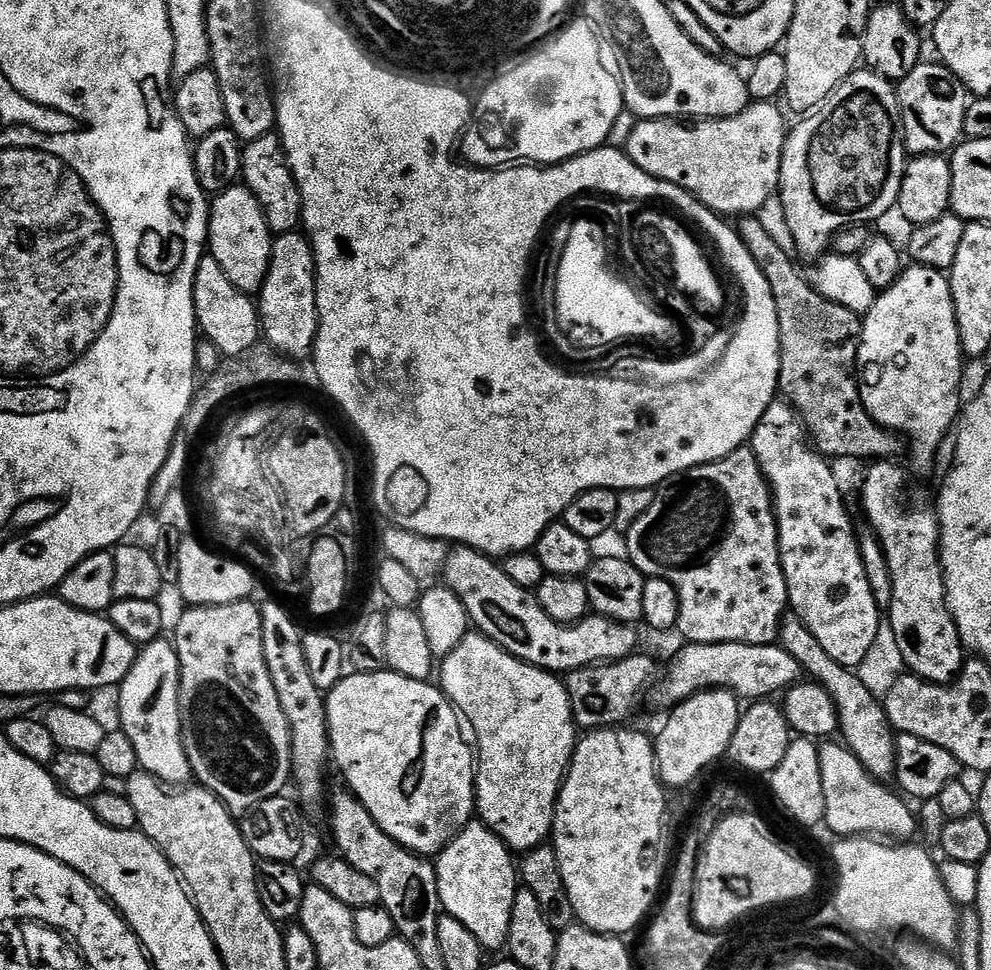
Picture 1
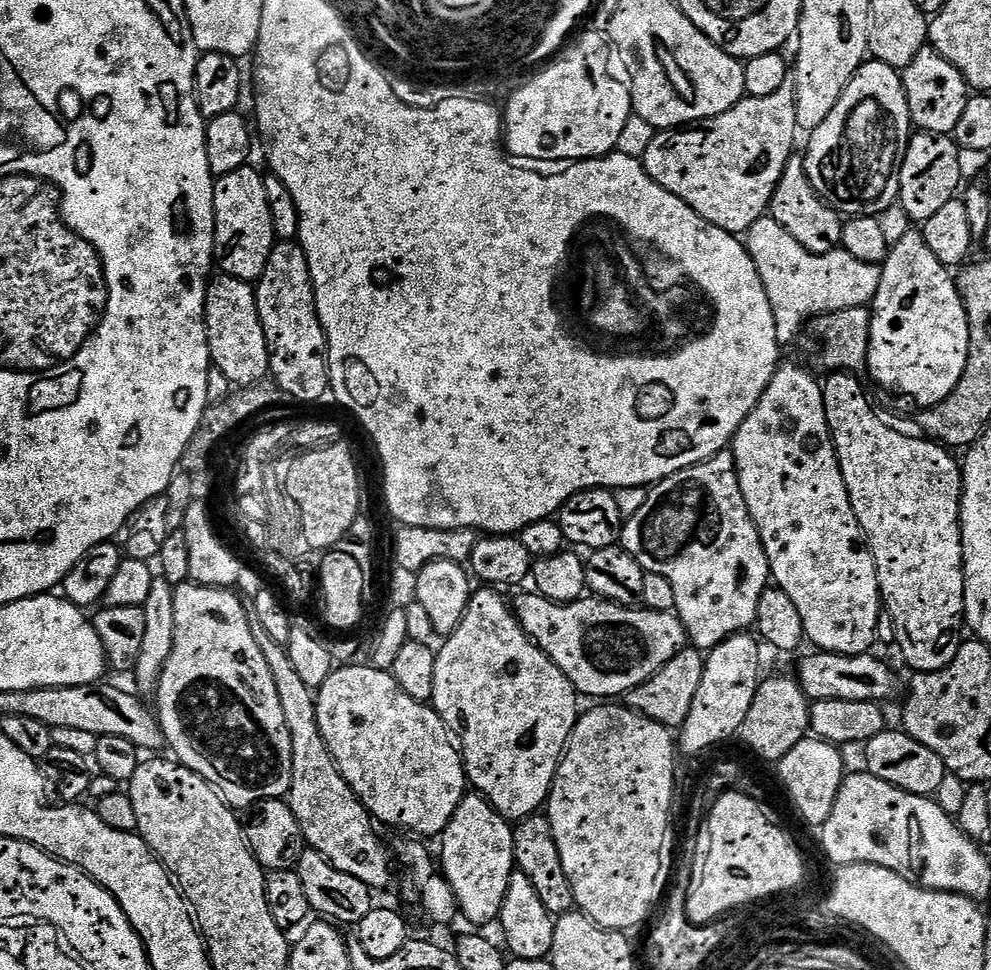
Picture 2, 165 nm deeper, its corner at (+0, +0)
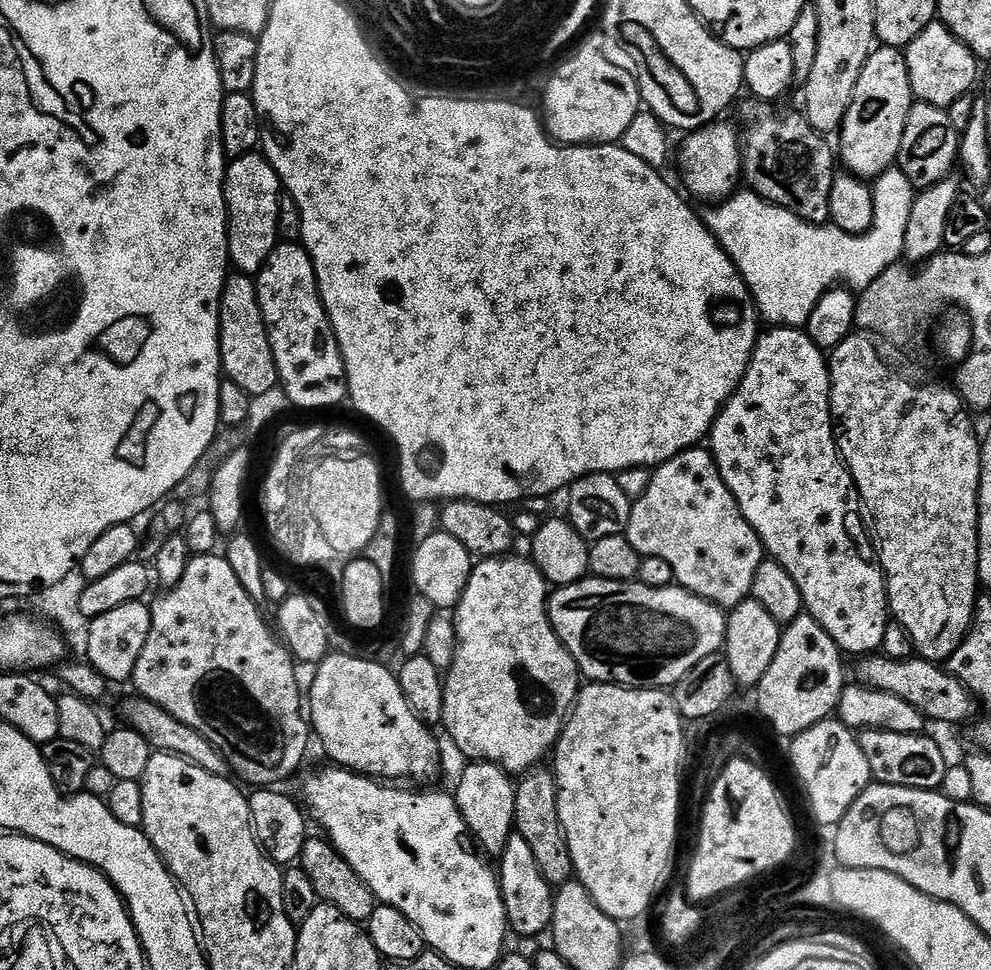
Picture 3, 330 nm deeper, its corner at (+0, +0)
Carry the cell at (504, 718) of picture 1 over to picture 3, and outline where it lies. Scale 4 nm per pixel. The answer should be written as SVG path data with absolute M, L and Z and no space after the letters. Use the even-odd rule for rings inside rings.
M516 554L497 556L495 560L480 560L475 565L466 582L466 590L462 594L459 604L454 609L456 633L458 634L458 650L454 654L454 662L447 669L444 680L444 719L442 728L448 731L450 739L456 743L456 748L462 755L468 756L469 761L485 760L496 764L509 774L523 774L539 765L544 755L551 753L556 747L556 742L564 730L564 721L568 713L572 711L572 705L576 703L576 697L580 694L582 677L580 668L574 662L574 658L566 650L566 646L558 638L548 620L548 598L550 585L544 579L544 575L537 570L535 564L527 559L519 560Z

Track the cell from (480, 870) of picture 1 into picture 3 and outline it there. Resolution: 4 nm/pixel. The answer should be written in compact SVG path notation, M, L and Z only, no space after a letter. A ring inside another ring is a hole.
M478 760L465 763L465 765L464 773L461 774L460 781L457 782L456 789L454 789L456 805L473 841L489 857L491 857L490 855L492 858L499 857L506 842L514 835L516 784L513 777L496 764Z

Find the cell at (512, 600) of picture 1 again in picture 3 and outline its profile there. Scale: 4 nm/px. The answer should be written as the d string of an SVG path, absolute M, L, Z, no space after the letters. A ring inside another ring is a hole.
M589 575L587 578L579 580L577 584L566 584L557 587L548 598L548 620L552 624L553 630L558 634L560 641L566 646L566 650L574 658L574 662L580 668L581 677L585 681L598 684L616 684L619 688L662 688L665 690L675 689L698 662L702 662L708 656L715 656L723 649L726 630L728 629L728 617L725 609L711 604L708 600L703 600L692 592L687 592L684 588L673 586L671 588L651 588L639 582L629 582L627 580L603 580L597 576Z

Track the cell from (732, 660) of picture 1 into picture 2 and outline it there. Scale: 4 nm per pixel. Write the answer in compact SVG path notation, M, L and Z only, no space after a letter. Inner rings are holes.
M812 650L809 656L801 658L796 672L795 675L800 681L801 688L812 702L830 698L850 702L866 702L867 700L884 702L887 696L892 696L896 692L896 676L892 673L891 666L886 661L879 660L876 654L851 656L850 654Z

